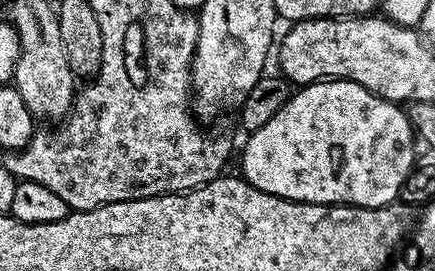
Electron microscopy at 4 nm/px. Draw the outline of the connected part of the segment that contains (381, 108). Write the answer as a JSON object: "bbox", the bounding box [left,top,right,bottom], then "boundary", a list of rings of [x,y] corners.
{"bbox":[241,80,415,208],"boundary":[[[326,80],[324,82],[312,82],[310,86],[302,86],[290,97],[289,103],[263,128],[252,131],[245,142],[245,151],[241,154],[241,170],[245,181],[255,188],[259,188],[268,194],[274,194],[277,198],[290,198],[292,202],[324,202],[326,204],[340,204],[342,206],[366,206],[367,208],[379,208],[380,206],[394,205],[401,197],[401,189],[411,172],[415,161],[413,154],[413,125],[409,122],[408,113],[398,103],[388,102],[382,98],[376,98],[367,88],[363,88],[354,82],[343,82],[340,80]]]}

